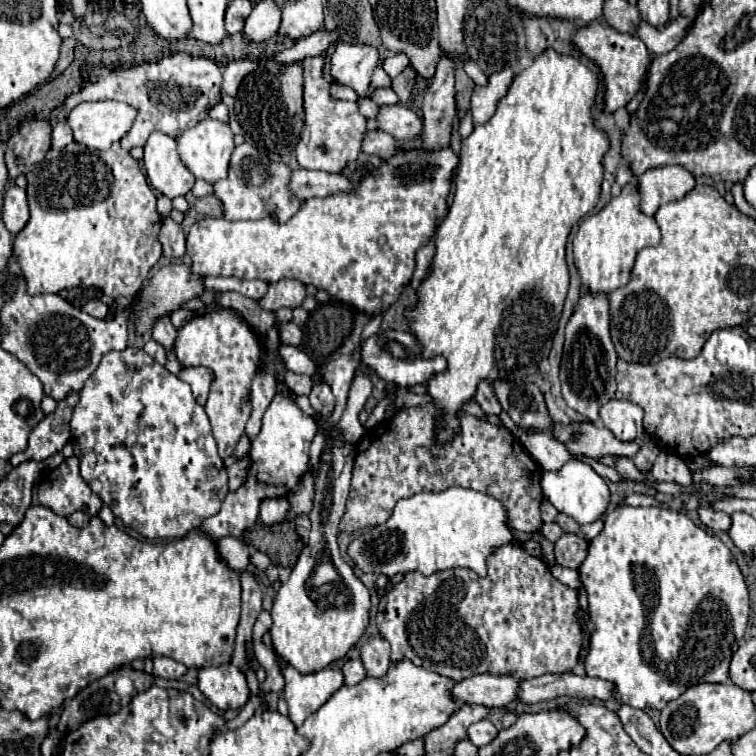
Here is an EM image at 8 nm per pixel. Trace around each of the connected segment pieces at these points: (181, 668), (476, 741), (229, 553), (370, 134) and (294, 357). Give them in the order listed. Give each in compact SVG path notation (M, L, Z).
M155 657L153 659L153 675L161 679L181 679L185 675L187 667L179 661L173 661L171 657Z
M481 719L481 721L477 721L477 723L473 723L471 727L469 727L469 741L473 743L473 745L477 745L477 747L481 747L481 745L487 745L487 743L491 743L495 737L497 737L497 729L495 729L495 725L489 721L489 719Z
M221 537L215 541L221 559L235 571L245 571L249 565L249 549L237 537Z
M367 131L361 141L361 149L367 155L379 155L381 159L387 159L399 149L399 145L397 139L385 131Z
M281 345L279 349L283 361L285 361L285 367L295 371L295 373L303 373L303 375L311 375L315 377L317 373L317 365L297 347L291 347L291 345Z

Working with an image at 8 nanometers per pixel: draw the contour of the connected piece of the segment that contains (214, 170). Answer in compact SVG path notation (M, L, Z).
M203 119L193 129L187 129L181 137L177 137L177 153L183 161L183 165L195 175L195 179L203 179L207 183L215 183L219 179L227 177L229 157L233 153L233 133L227 123L215 121L215 119Z

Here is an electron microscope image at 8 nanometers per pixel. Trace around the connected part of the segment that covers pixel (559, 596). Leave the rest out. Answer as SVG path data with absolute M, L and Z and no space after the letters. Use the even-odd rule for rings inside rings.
M501 545L501 549L489 557L487 577L477 577L465 567L437 571L429 577L417 571L407 573L405 579L391 587L379 601L375 621L379 635L391 645L393 663L409 659L415 665L453 681L463 681L487 671L493 675L529 679L543 673L567 673L577 665L583 647L583 631L577 619L577 609L577 591L559 583L539 557L529 555L521 545Z

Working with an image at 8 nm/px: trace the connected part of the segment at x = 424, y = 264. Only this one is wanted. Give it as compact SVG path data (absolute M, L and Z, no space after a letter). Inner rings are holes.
M431 239L429 245L425 245L417 251L417 269L415 269L415 275L413 275L413 281L411 281L413 289L417 289L421 285L421 281L425 279L429 265L431 265L431 259L433 259L433 251L435 251L435 239Z

